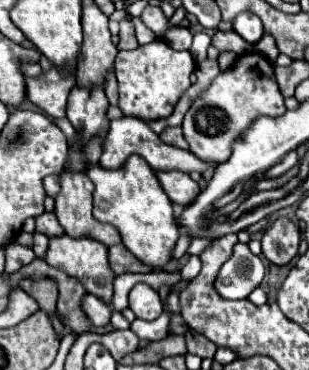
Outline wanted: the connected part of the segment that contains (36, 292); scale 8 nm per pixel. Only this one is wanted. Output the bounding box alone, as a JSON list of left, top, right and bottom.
[22,279,64,335]

